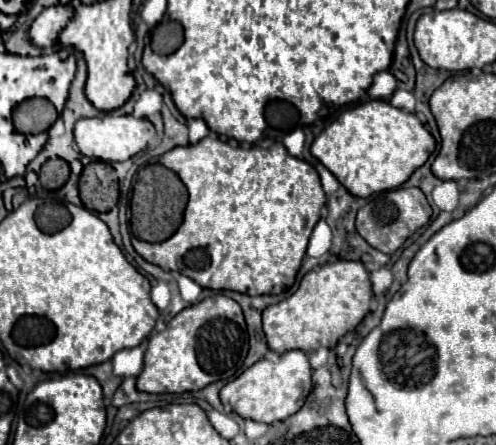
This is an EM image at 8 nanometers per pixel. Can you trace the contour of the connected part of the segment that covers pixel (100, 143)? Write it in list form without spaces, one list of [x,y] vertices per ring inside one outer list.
[[[103,115],[103,117],[79,119],[75,125],[75,141],[81,153],[105,163],[127,161],[135,153],[143,151],[153,135],[155,135],[153,123],[147,119],[137,119],[133,115]]]

